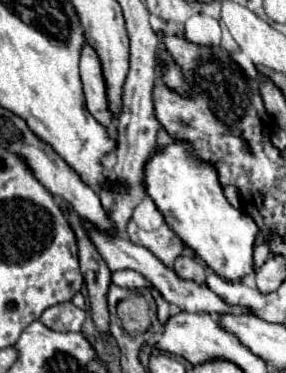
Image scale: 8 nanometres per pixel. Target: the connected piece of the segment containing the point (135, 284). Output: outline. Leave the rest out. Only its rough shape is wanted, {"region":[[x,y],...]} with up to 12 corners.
{"region":[[135,270],[113,272],[113,284],[121,288],[149,288]]}

